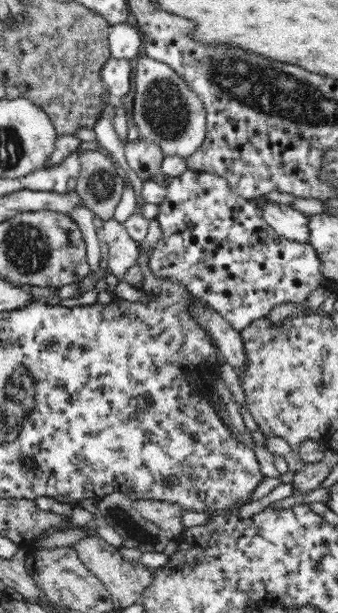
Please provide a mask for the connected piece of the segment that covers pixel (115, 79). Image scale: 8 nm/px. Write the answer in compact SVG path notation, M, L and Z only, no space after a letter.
M108 58L101 67L99 78L113 100L131 92L131 66L129 59Z

